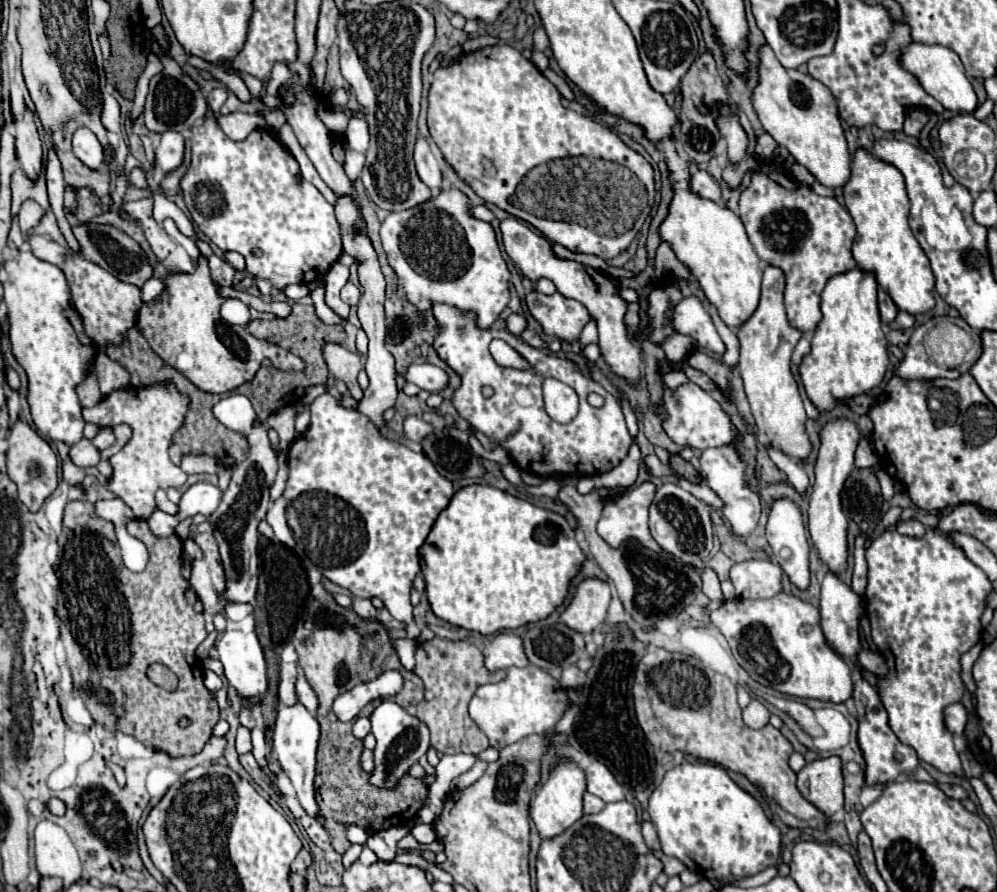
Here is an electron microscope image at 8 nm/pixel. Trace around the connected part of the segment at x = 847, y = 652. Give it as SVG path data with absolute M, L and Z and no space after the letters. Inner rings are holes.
M826 573L822 579L822 595L820 595L820 613L822 613L822 631L826 635L826 641L834 651L838 651L842 657L856 661L856 655L860 651L860 639L858 639L858 619L864 613L864 599L852 591L850 585L846 585L836 573Z

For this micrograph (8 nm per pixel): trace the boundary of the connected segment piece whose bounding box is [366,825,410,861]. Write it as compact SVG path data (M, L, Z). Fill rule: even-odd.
M410 825L388 827L384 831L376 831L368 835L368 847L378 855L380 861L394 861L398 853L398 841L410 833Z

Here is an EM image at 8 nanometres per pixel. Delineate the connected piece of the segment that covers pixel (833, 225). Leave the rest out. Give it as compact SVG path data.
M772 169L752 173L752 183L740 197L738 213L758 257L782 267L786 273L784 301L790 325L802 333L814 331L822 319L820 293L826 281L856 269L850 253L856 227L850 213L836 199L820 197L810 187L794 183L790 175L780 175Z

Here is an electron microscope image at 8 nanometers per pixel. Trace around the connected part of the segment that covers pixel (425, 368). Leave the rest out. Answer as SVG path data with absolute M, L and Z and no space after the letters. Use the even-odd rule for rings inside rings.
M408 365L404 377L406 381L416 383L420 389L426 389L430 393L444 389L448 383L448 375L436 365Z

